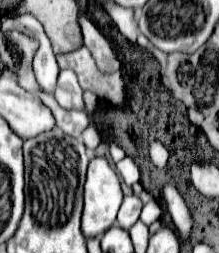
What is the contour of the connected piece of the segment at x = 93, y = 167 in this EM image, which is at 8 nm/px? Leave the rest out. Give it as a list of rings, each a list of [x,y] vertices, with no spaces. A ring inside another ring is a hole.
[[[93,157],[84,184],[81,229],[85,237],[105,233],[117,217],[123,199],[121,183],[105,157]]]

